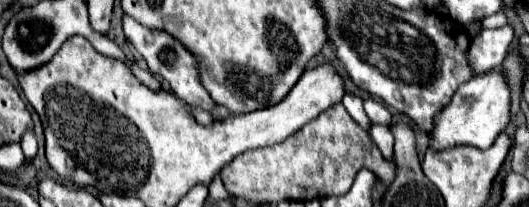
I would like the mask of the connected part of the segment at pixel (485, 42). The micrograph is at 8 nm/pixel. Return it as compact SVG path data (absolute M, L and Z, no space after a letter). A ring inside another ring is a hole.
M503 26L497 30L481 30L479 36L469 44L467 62L475 76L491 72L503 64L509 44L513 40L513 28Z

